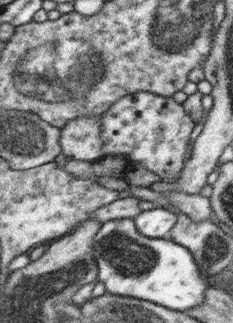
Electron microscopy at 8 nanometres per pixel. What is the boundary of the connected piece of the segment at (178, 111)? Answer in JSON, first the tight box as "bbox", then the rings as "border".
{"bbox":[102,91,199,180],"border":[[[141,91],[133,93],[132,95],[123,97],[122,99],[119,99],[118,102],[116,102],[109,110],[107,110],[102,115],[102,141],[104,141],[104,156],[105,157],[124,157],[127,158],[131,163],[131,169],[134,164],[136,165],[142,165],[147,170],[153,172],[154,174],[158,175],[160,178],[166,180],[170,179],[171,177],[178,177],[178,175],[181,175],[183,170],[186,167],[187,162],[189,161],[190,156],[192,153],[192,147],[194,145],[194,137],[197,134],[197,131],[199,129],[199,124],[194,123],[192,121],[192,117],[186,113],[186,109],[184,109],[184,105],[180,103],[176,103],[173,98],[170,96],[162,96],[160,94],[149,92],[149,91]]]}

